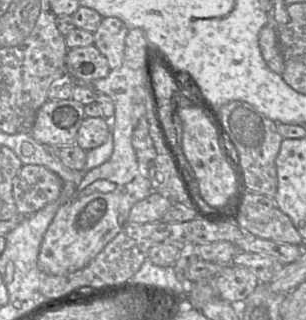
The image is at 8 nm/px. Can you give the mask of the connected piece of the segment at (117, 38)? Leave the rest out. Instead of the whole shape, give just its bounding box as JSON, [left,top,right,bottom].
[93,17,129,70]

